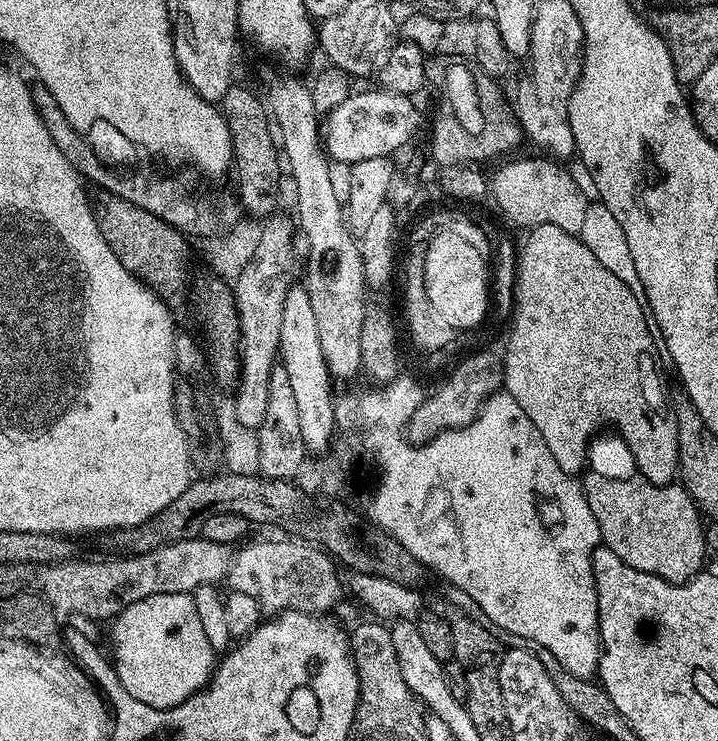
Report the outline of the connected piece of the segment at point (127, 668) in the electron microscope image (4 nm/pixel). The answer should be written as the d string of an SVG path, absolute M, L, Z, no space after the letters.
M187 592L153 594L121 610L111 621L116 673L137 703L173 708L207 685L218 663L204 620Z

